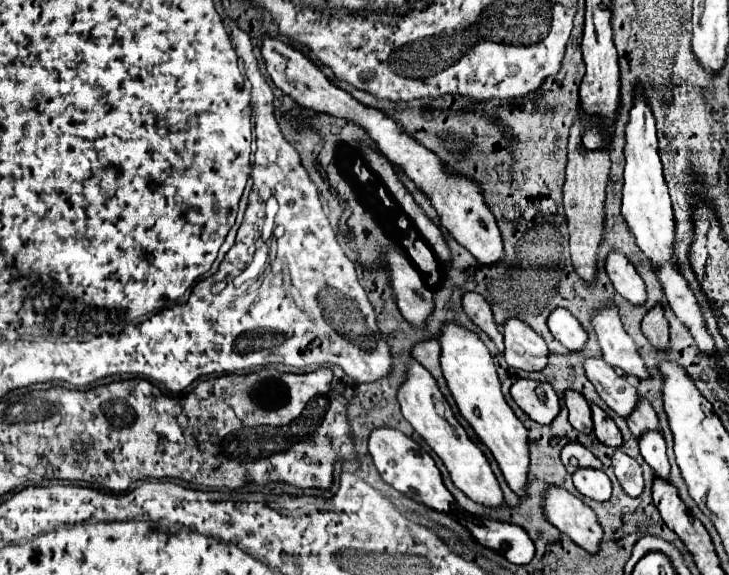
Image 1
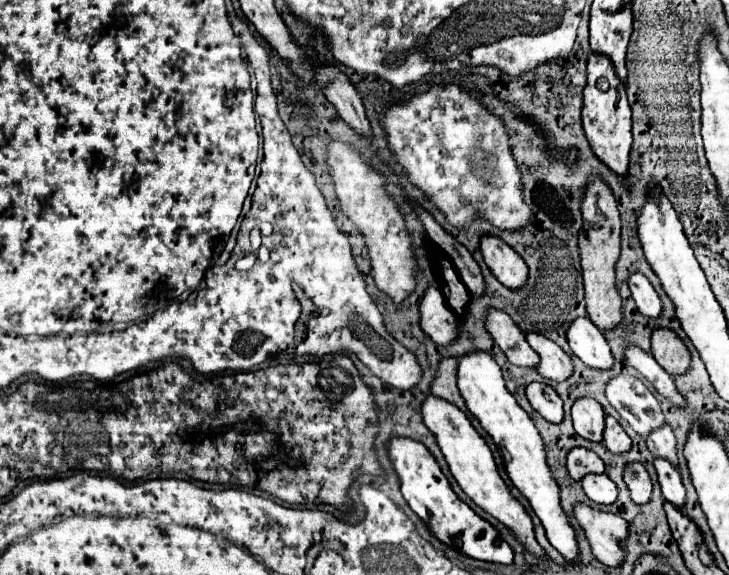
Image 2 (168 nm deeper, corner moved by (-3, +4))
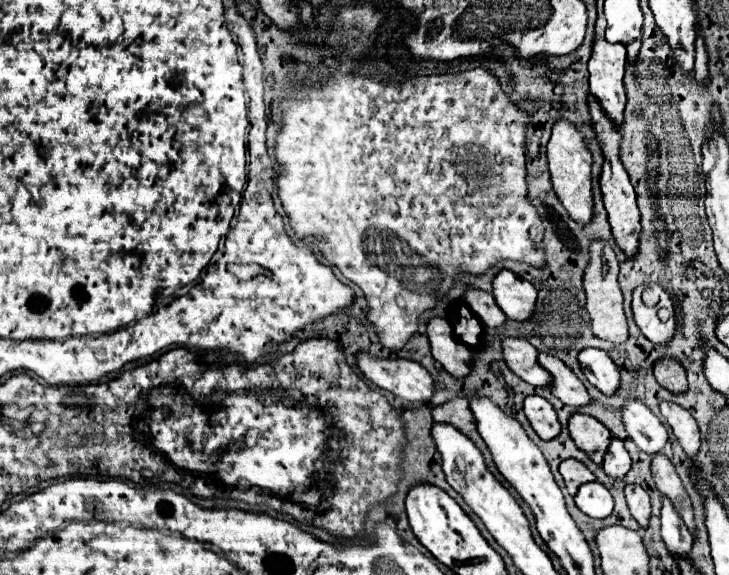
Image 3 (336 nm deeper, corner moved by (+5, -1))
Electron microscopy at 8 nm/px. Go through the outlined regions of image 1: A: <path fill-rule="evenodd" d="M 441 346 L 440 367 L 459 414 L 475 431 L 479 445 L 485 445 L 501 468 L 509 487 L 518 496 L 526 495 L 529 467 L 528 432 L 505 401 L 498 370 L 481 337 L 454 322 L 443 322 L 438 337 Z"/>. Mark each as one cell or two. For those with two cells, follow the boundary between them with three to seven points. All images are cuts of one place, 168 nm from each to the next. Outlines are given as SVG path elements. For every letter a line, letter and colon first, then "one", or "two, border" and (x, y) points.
A: one

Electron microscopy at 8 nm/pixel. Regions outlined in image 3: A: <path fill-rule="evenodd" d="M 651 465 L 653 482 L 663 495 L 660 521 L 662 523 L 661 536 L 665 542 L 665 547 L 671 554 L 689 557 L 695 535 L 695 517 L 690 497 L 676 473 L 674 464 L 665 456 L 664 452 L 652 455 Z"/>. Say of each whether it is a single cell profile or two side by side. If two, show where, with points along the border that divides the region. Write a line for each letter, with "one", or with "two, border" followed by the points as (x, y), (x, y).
A: two, border (663, 496), (665, 495), (668, 498), (693, 535)

